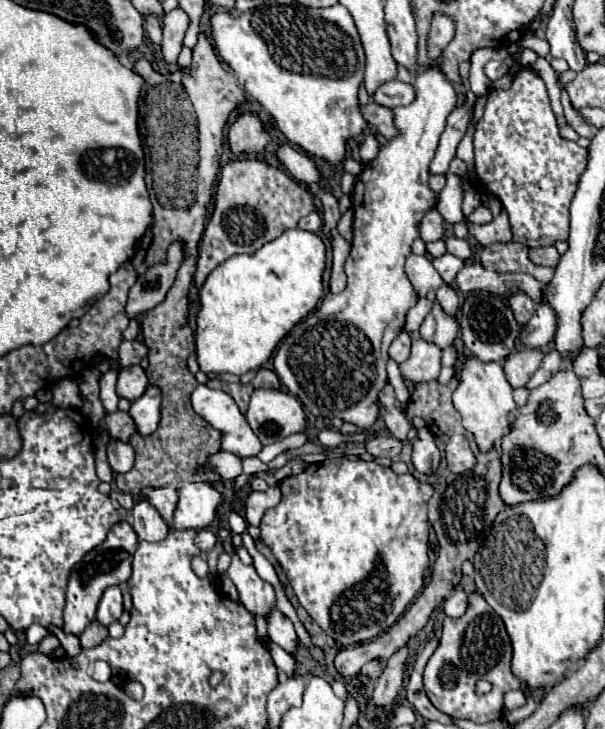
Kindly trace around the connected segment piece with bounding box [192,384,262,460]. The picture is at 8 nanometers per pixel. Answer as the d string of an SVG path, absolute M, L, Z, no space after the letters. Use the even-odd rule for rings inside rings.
M198 384L196 390L192 392L192 406L208 424L212 424L212 428L218 428L224 434L222 436L222 450L226 450L226 452L230 452L242 460L258 456L258 452L262 450L262 444L260 444L258 436L250 430L244 414L238 410L238 406L230 394L226 394L222 390L208 388L206 384Z

